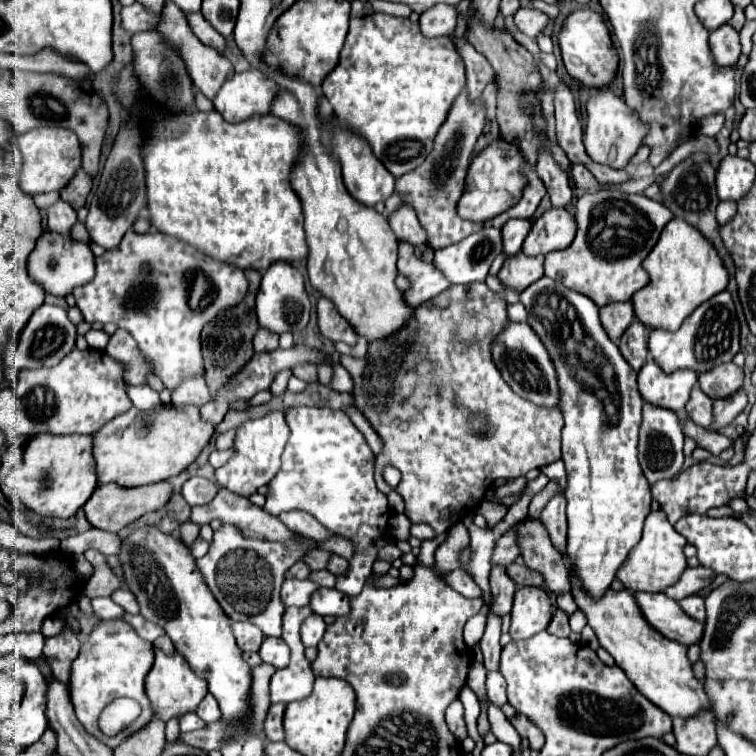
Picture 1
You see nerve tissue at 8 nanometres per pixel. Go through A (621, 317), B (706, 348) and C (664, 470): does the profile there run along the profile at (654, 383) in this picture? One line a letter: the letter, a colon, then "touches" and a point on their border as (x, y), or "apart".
A: apart
B: touches (674, 369)
C: touches (661, 406)

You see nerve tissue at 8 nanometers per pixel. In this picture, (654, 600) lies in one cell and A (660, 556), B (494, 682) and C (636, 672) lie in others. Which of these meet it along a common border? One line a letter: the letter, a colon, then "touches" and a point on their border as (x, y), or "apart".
A: touches (648, 591)
B: apart
C: touches (653, 627)

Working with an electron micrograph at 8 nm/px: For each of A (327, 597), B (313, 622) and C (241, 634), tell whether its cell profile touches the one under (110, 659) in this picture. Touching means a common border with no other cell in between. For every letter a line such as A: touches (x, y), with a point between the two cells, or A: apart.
A: apart
B: apart
C: apart

